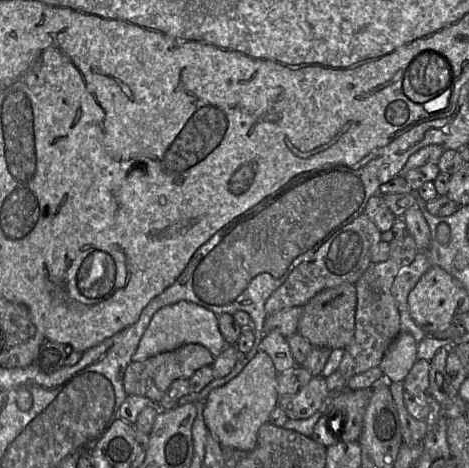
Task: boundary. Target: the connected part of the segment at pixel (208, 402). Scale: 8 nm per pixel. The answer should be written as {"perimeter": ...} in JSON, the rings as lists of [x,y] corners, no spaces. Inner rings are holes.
{"perimeter":[[[259,350],[236,377],[208,394],[203,404],[203,418],[208,432],[223,447],[244,451],[256,447],[260,427],[269,422],[272,411],[279,404],[278,375],[269,355]]]}

